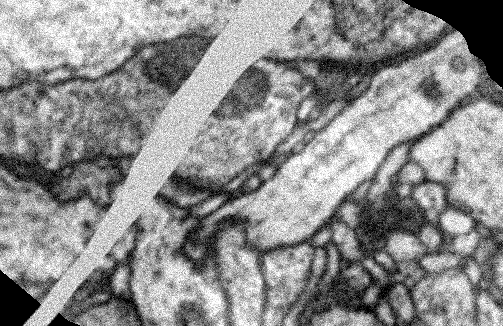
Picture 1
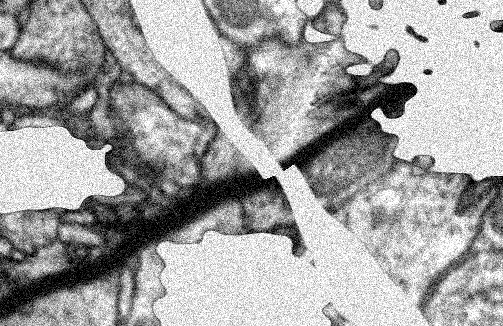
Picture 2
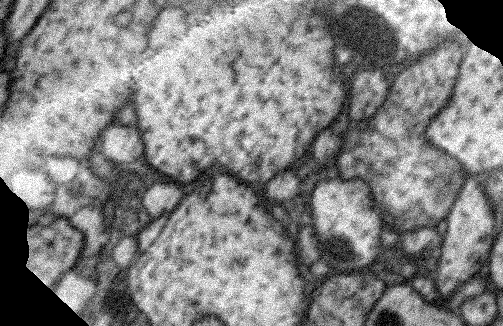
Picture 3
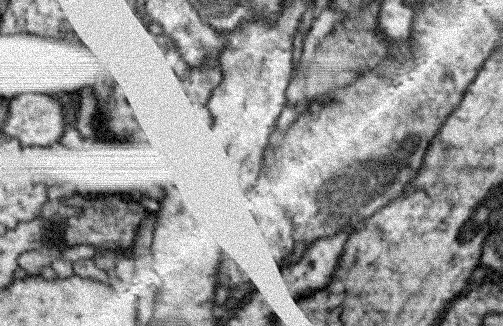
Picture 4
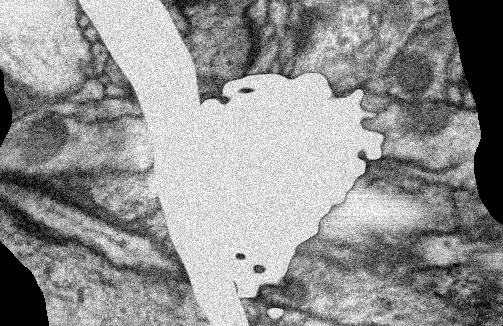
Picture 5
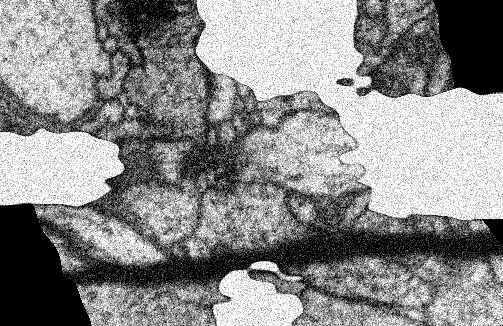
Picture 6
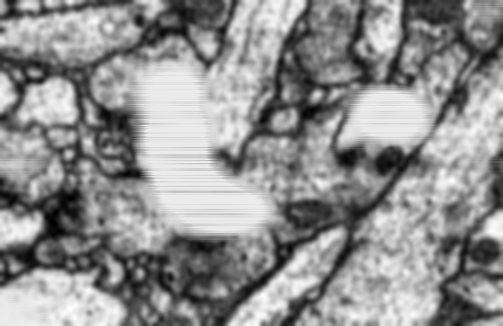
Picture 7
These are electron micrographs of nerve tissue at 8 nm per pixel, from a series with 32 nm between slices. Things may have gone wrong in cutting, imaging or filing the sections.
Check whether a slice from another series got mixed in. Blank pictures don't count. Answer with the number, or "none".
3

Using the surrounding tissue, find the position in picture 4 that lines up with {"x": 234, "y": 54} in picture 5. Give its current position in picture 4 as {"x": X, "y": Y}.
{"x": 118, "y": 211}

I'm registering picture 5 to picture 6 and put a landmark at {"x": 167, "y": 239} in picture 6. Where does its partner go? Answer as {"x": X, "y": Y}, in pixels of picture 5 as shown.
{"x": 126, "y": 218}

